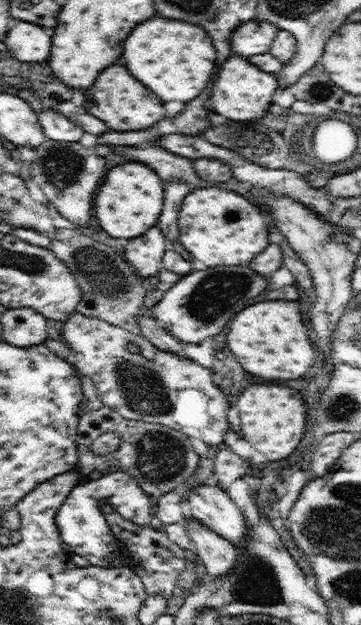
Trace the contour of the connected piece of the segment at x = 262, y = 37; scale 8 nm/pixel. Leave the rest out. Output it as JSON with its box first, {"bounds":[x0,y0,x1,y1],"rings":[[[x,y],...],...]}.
{"bounds":[230,19,280,57],"rings":[[[253,19],[254,21],[242,23],[234,29],[230,37],[232,53],[250,57],[250,55],[258,55],[271,50],[272,42],[280,30],[279,27],[269,21]]]}

